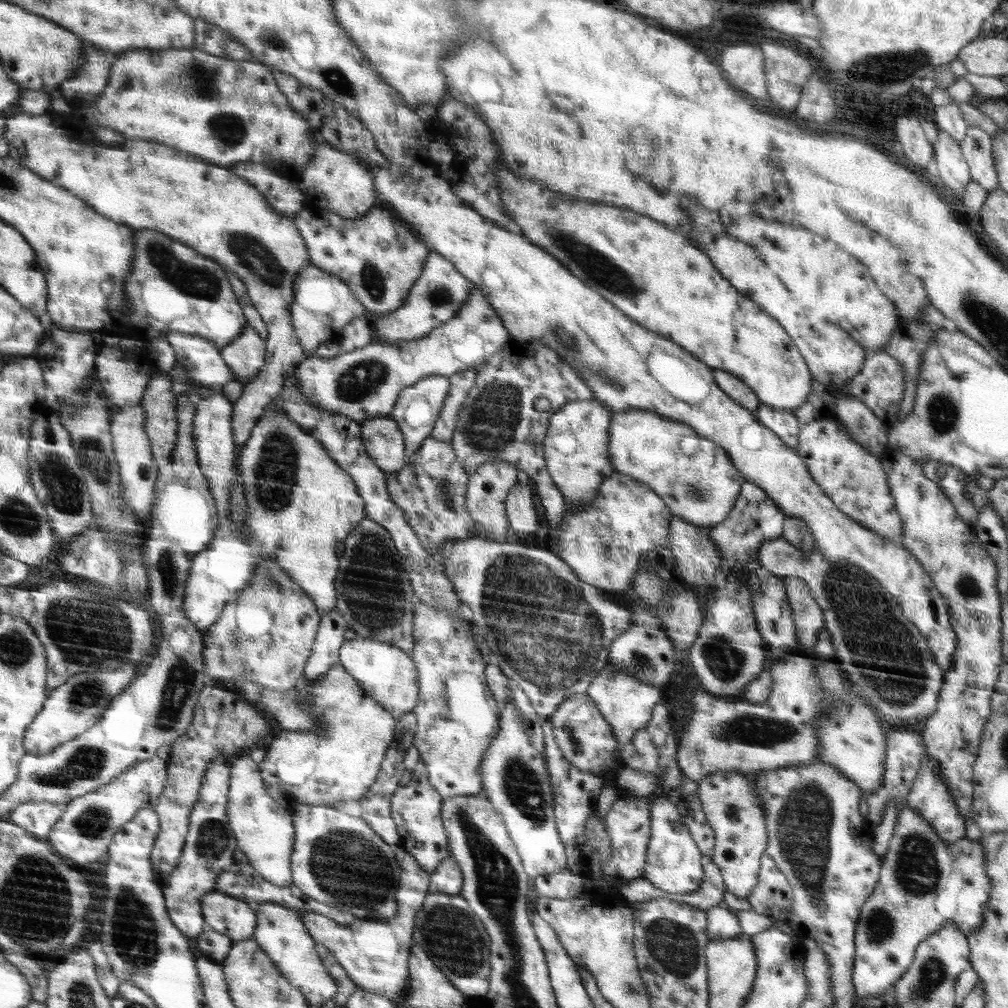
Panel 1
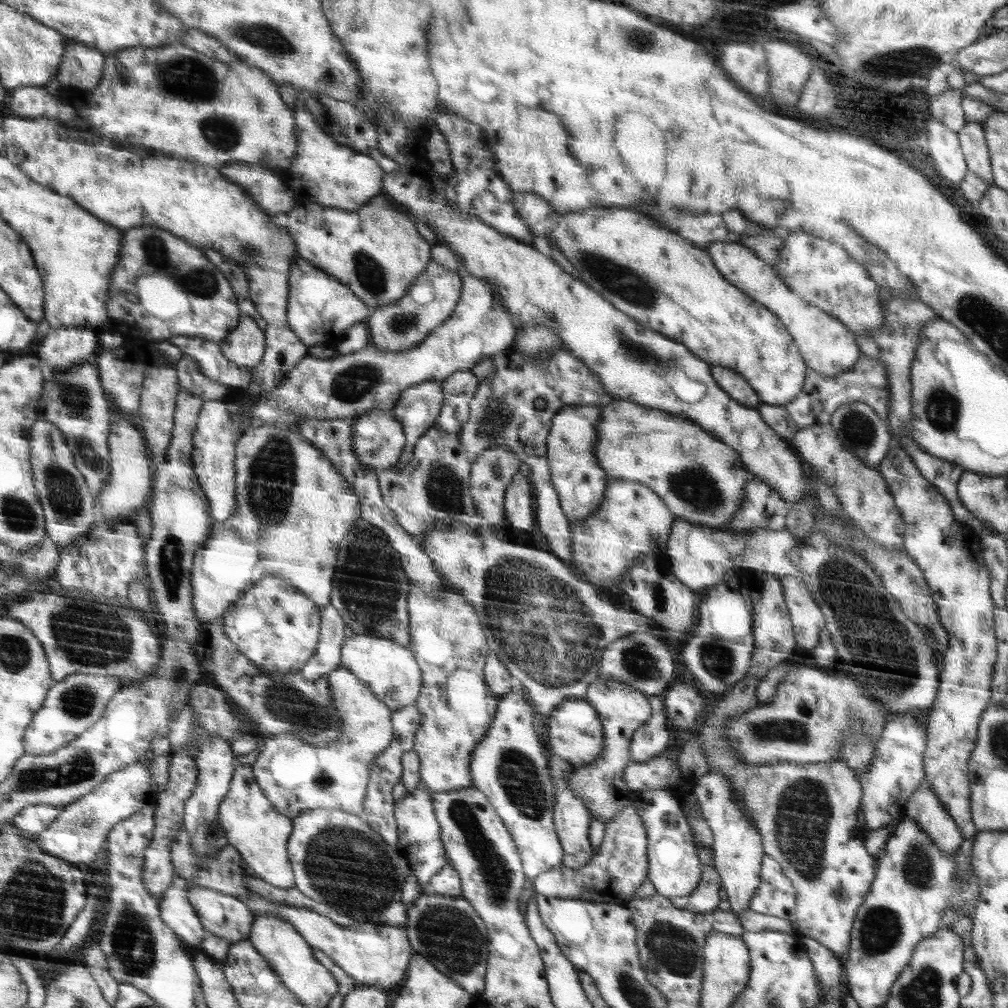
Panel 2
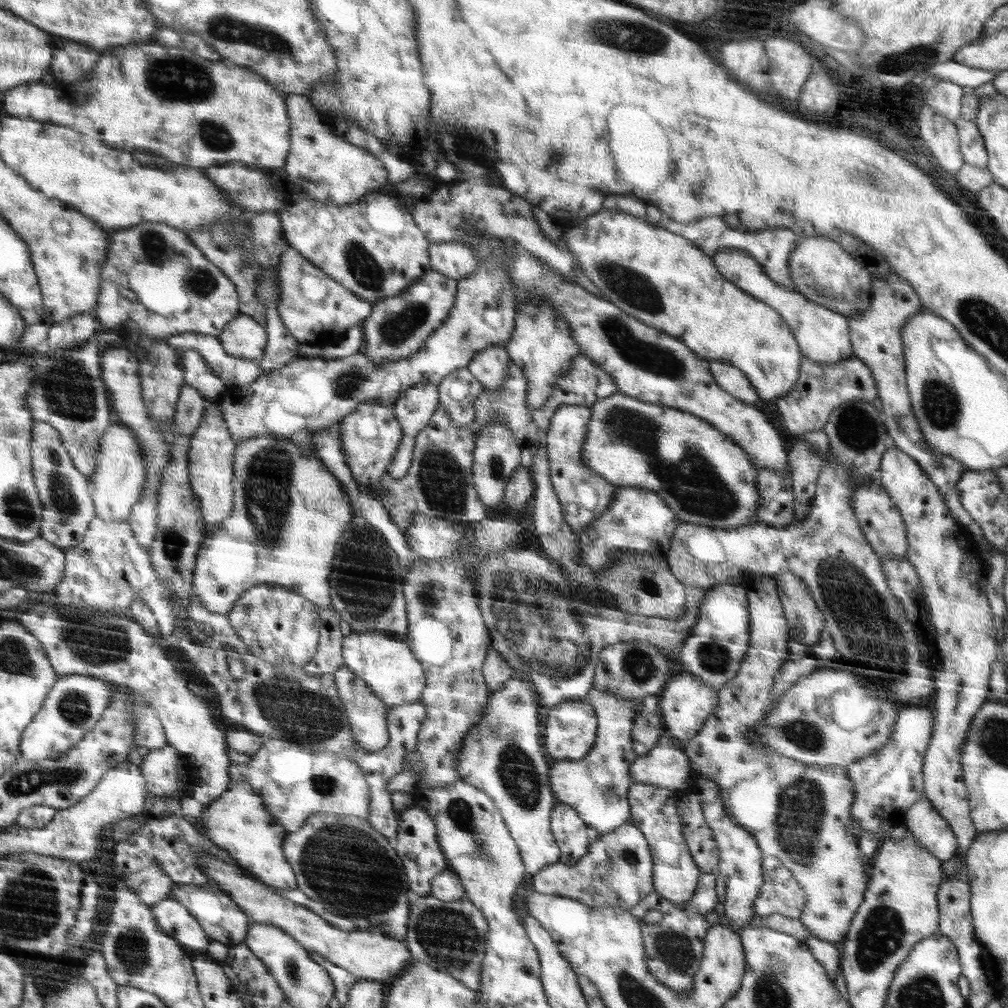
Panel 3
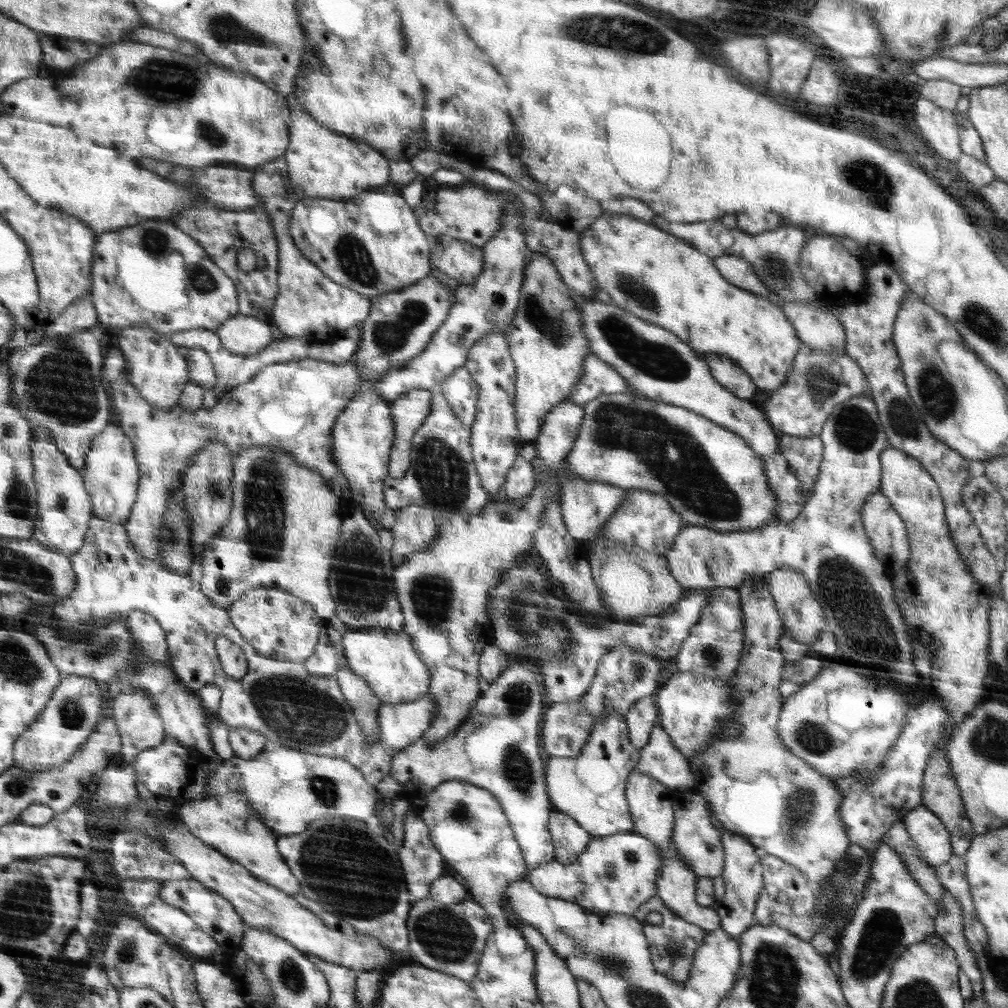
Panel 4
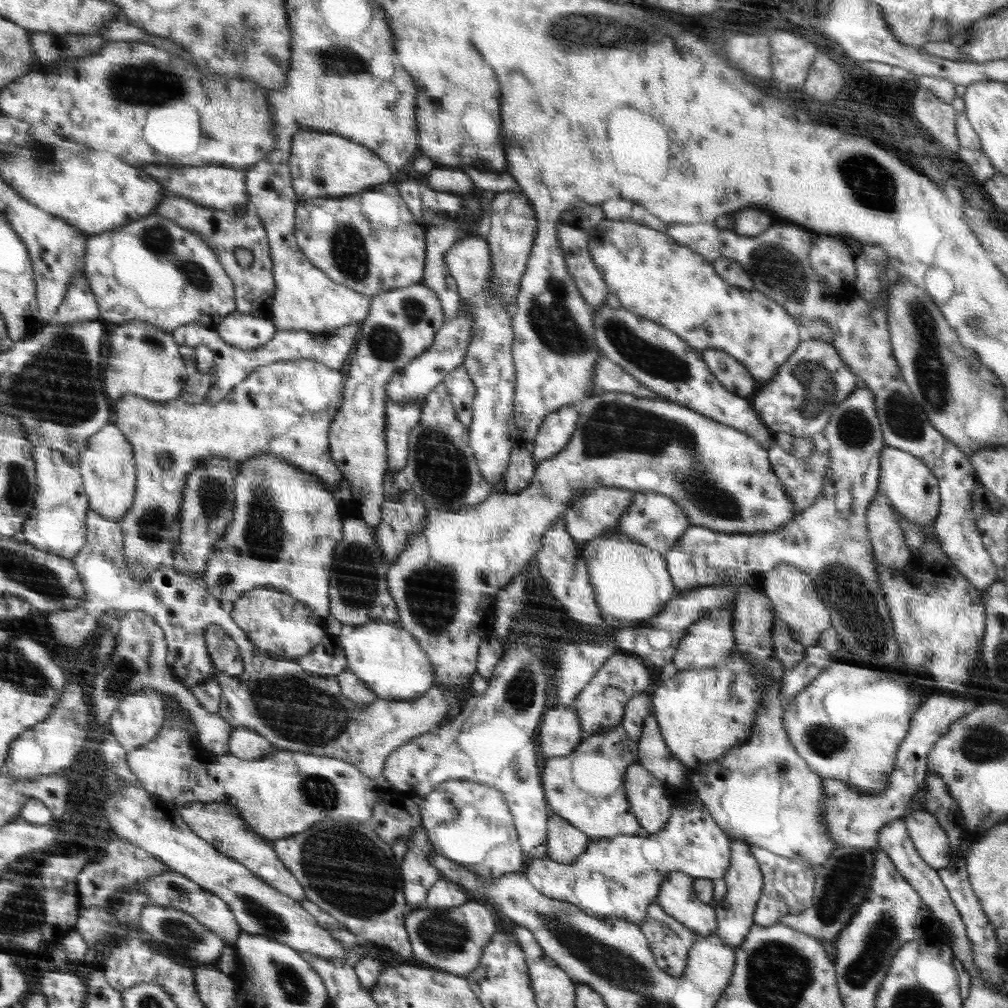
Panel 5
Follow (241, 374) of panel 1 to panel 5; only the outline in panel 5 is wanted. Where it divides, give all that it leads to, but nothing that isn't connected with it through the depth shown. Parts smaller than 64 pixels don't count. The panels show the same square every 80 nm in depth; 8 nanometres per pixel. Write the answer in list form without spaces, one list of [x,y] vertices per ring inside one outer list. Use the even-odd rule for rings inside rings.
[[[232,312],[216,328],[224,342],[251,351],[267,344],[275,336],[276,326],[270,319]]]

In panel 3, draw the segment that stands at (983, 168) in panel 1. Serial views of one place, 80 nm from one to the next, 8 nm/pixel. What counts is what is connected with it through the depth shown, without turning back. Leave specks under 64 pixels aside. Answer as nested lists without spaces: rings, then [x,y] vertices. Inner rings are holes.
[[[960,116],[956,119],[957,133],[963,160],[974,166],[987,166],[987,150],[976,123]]]

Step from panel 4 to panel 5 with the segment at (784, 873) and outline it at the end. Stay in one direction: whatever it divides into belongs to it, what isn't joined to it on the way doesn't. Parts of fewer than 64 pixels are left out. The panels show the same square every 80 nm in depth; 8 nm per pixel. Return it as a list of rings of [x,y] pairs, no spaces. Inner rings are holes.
[[[751,844],[752,855],[759,863],[763,874],[760,910],[756,910],[756,926],[772,926],[781,922],[787,915],[800,914],[814,901],[812,898],[815,871],[802,858],[784,858],[764,847]]]

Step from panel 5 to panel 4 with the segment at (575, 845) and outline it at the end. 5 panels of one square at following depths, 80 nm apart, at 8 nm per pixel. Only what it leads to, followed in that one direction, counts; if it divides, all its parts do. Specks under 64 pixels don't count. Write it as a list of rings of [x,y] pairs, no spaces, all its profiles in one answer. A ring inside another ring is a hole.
[[[557,812],[548,822],[555,861],[572,864],[583,854],[592,841],[592,836],[575,819],[566,813]]]

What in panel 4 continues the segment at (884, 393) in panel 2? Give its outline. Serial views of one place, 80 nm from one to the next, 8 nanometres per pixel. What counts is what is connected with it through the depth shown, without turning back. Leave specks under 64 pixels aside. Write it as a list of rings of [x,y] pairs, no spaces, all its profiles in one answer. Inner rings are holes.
[[[802,345],[795,354],[790,372],[782,389],[762,395],[758,403],[771,419],[771,426],[782,434],[799,437],[818,435],[836,404],[858,395],[872,397],[864,372],[847,353],[826,352]]]

